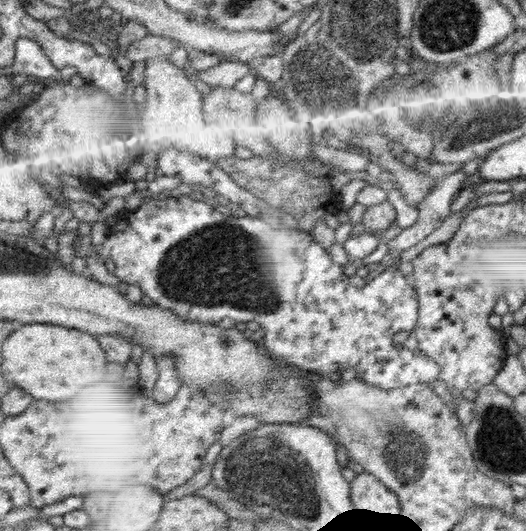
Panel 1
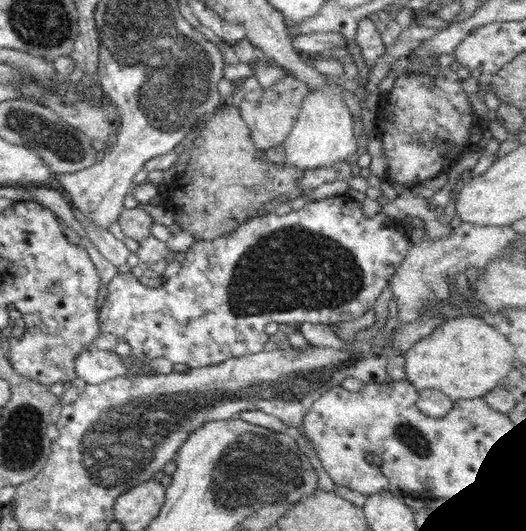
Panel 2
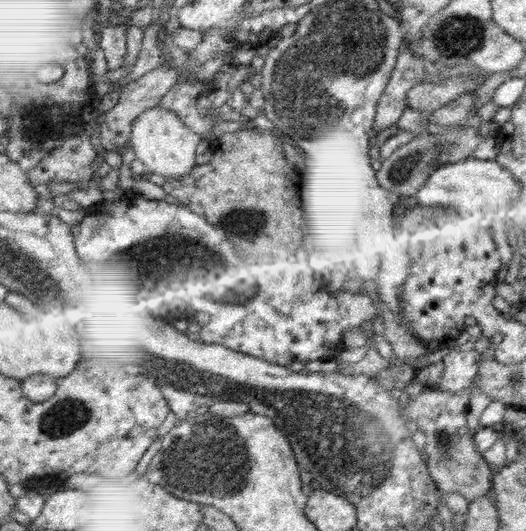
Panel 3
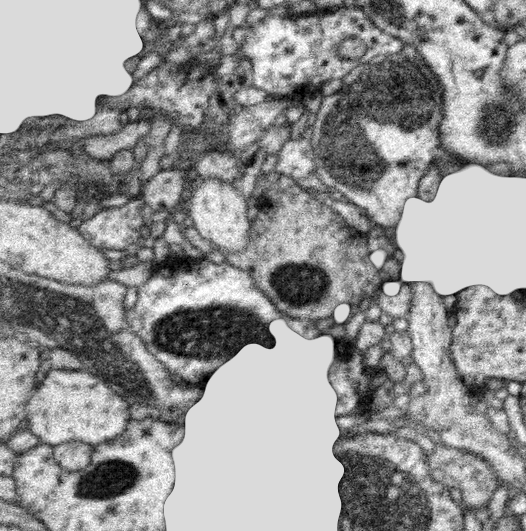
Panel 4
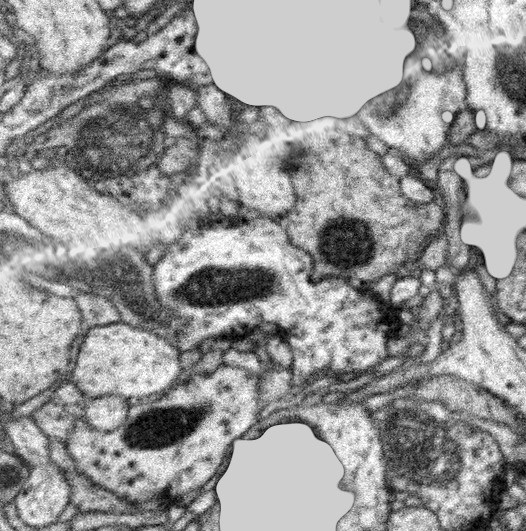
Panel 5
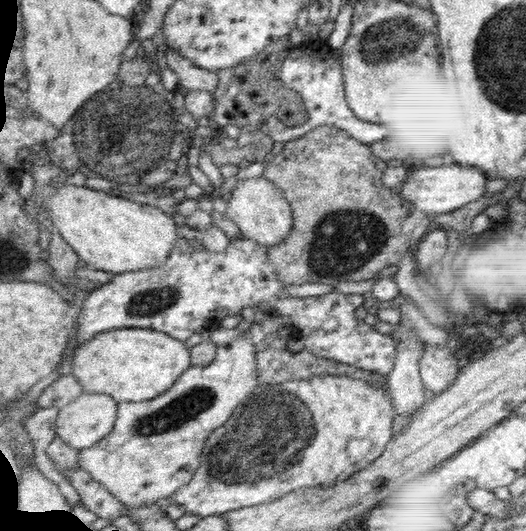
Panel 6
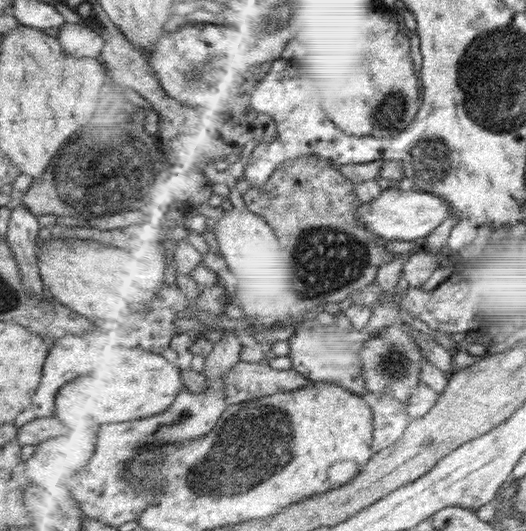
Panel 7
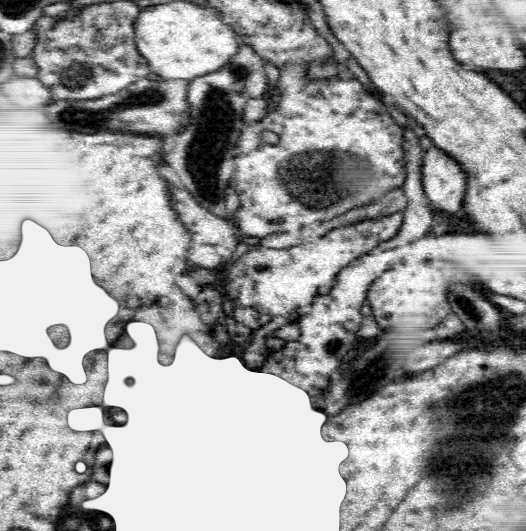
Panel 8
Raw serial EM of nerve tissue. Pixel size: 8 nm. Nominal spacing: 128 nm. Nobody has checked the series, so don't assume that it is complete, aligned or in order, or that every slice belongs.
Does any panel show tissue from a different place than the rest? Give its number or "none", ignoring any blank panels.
8

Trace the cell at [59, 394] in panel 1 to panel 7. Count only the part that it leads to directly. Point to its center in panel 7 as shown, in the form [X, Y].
[111, 385]

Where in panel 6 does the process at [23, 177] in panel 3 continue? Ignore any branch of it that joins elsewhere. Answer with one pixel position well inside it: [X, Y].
[113, 234]

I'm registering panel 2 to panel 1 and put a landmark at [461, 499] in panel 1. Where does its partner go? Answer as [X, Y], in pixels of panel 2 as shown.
[60, 502]

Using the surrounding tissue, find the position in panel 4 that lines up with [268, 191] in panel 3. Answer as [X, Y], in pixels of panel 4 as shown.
[319, 248]

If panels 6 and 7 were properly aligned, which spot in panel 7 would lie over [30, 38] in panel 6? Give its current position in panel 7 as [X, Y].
[3, 76]

